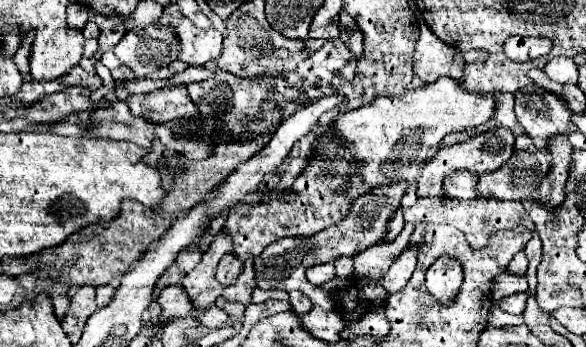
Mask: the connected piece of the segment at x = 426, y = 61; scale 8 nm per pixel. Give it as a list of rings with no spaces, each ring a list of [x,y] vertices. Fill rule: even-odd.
[[[420,21],[420,39],[414,51],[414,73],[426,83],[434,83],[438,77],[452,77],[462,81],[464,59],[456,49],[444,45],[430,29]]]

